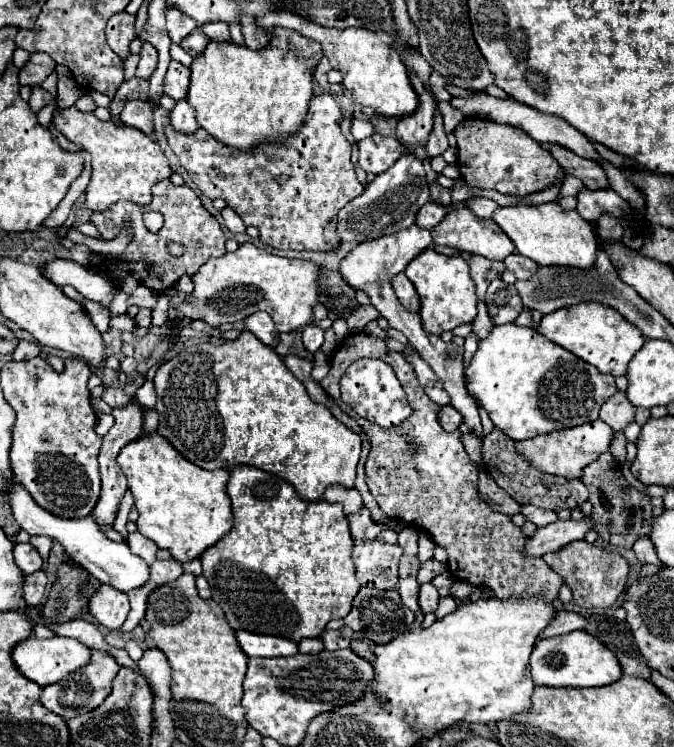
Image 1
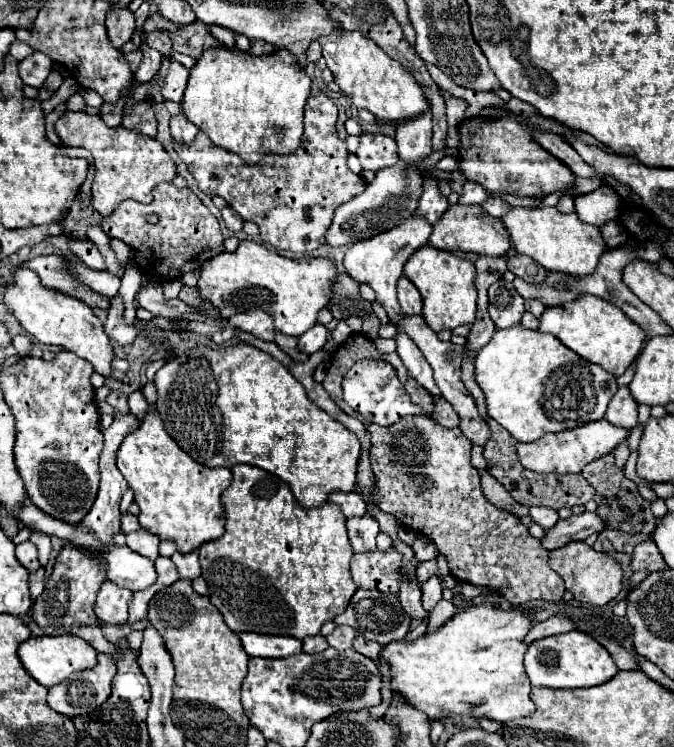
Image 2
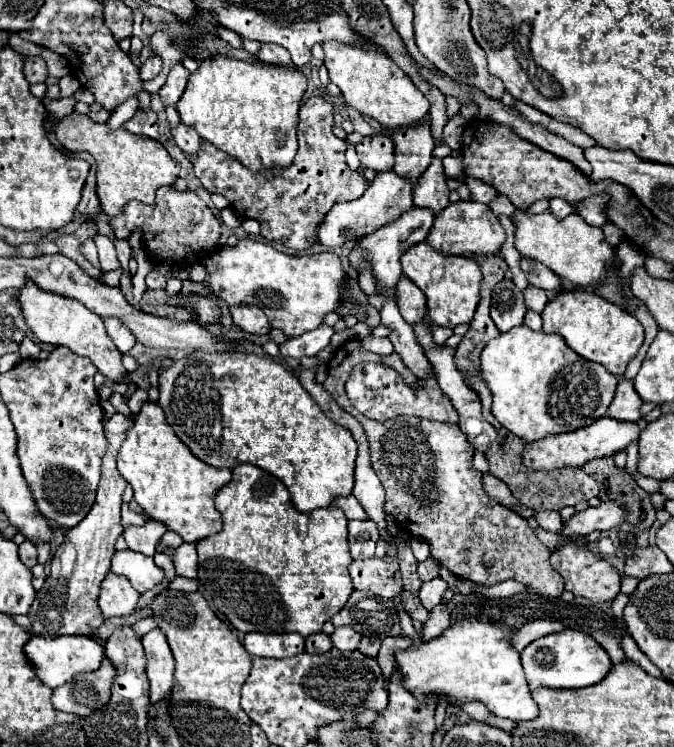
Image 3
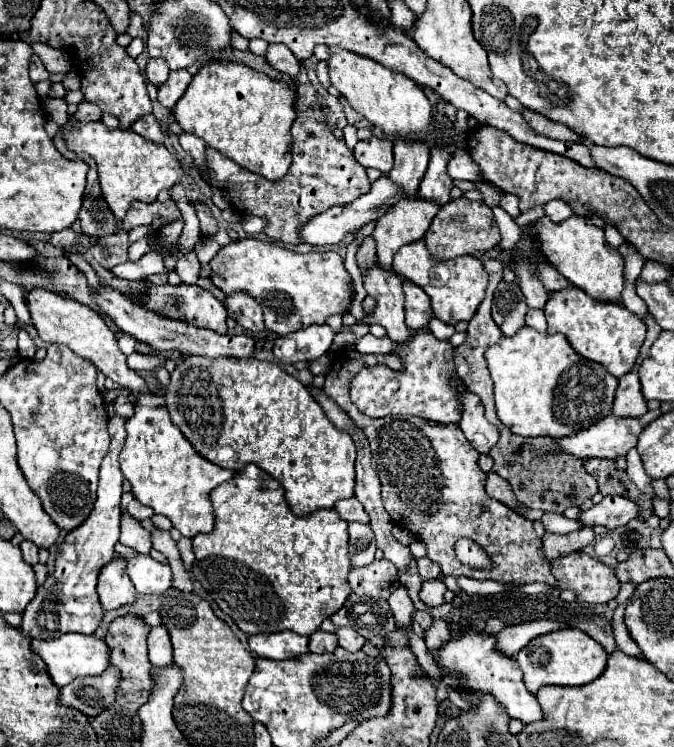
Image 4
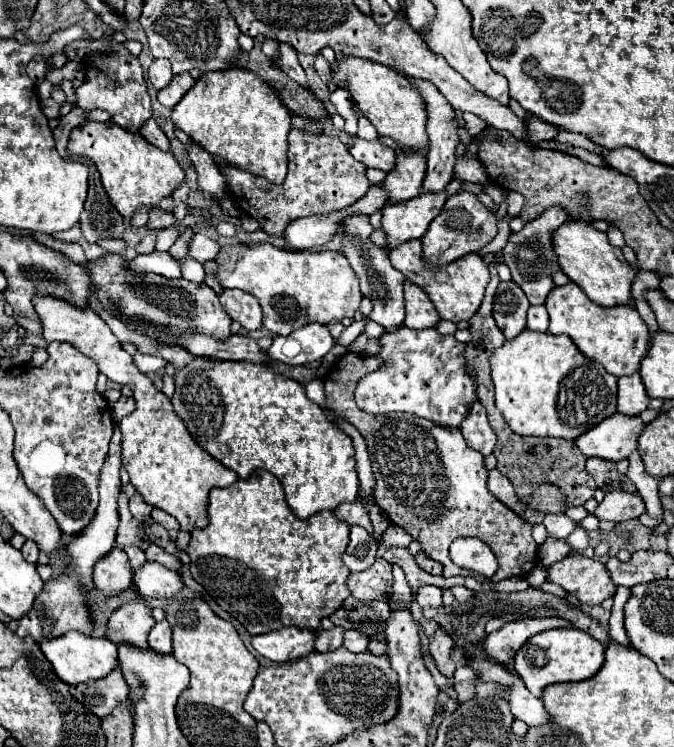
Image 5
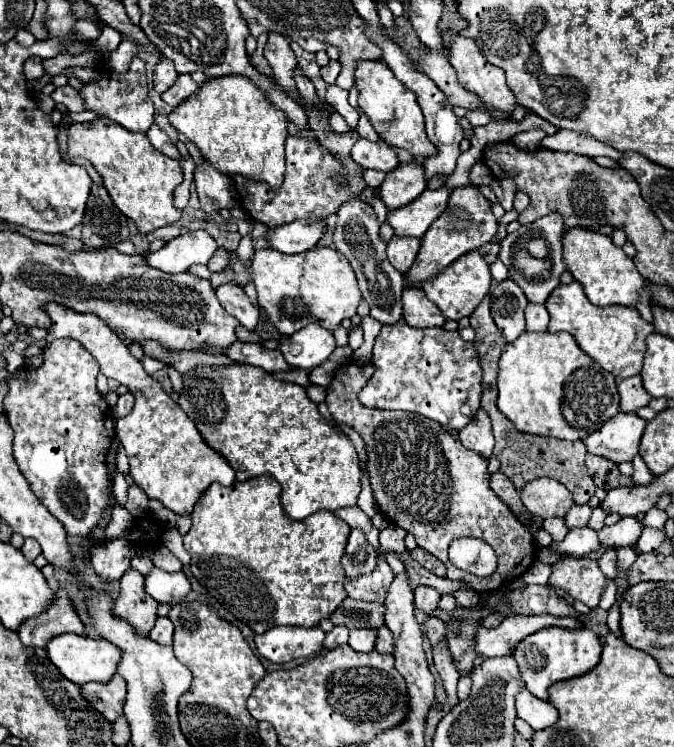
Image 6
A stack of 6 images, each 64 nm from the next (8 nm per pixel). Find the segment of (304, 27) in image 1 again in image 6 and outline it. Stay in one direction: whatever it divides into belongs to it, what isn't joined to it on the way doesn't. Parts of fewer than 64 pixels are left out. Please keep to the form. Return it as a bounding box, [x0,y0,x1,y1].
[354,60,436,160]

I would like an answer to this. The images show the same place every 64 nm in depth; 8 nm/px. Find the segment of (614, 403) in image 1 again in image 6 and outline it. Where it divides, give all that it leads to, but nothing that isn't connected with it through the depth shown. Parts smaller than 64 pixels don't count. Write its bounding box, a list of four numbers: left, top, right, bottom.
[618,376,652,414]

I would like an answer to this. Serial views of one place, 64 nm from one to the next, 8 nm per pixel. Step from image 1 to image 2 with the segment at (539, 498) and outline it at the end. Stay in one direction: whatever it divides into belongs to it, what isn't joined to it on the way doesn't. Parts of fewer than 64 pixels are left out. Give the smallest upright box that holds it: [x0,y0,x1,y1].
[484,420,594,510]

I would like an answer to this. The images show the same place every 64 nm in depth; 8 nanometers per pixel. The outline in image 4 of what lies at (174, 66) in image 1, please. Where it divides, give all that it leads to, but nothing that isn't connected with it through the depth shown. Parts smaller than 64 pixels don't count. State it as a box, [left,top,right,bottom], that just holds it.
[158,70,192,108]

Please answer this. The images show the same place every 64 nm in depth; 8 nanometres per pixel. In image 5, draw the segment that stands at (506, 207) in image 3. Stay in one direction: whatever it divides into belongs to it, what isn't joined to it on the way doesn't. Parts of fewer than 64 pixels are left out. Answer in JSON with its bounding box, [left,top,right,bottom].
[506,192,524,216]

